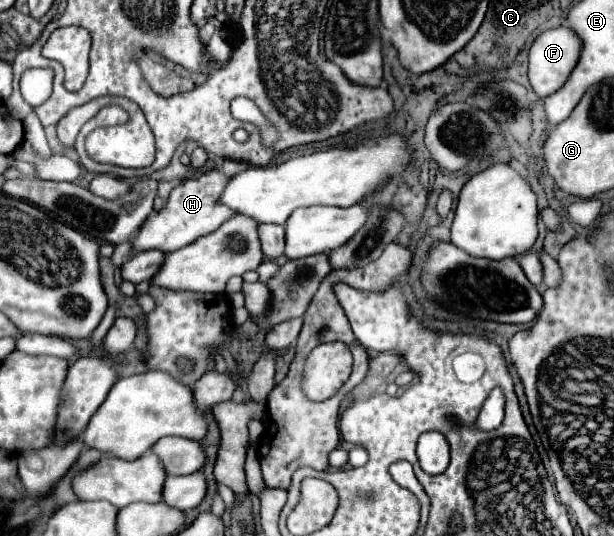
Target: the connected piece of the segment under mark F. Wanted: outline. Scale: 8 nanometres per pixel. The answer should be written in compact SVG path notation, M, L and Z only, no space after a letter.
M557 27L557 29L543 31L533 41L529 49L529 81L539 99L545 99L547 95L555 93L557 87L561 87L567 81L569 73L573 71L579 59L579 49L581 49L581 41L569 27Z

